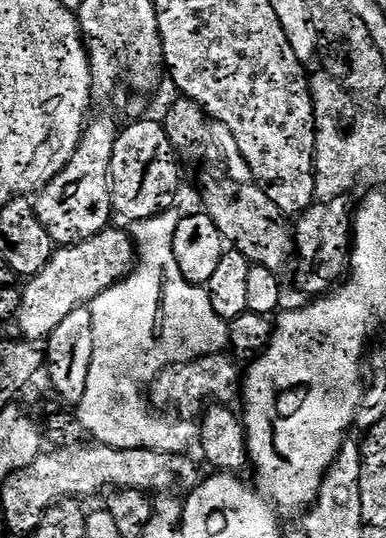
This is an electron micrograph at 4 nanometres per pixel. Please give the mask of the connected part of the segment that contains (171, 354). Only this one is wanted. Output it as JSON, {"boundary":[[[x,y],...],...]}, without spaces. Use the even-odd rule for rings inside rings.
{"boundary":[[[167,211],[133,222],[132,236],[136,246],[134,268],[125,279],[108,287],[108,291],[101,293],[88,305],[92,315],[92,367],[88,367],[88,384],[84,386],[84,399],[80,399],[76,406],[76,416],[87,434],[99,445],[186,453],[189,445],[194,445],[199,436],[199,426],[193,420],[167,415],[148,404],[148,386],[165,369],[225,350],[230,343],[228,322],[212,311],[212,303],[204,299],[203,286],[193,285],[184,279],[180,263],[176,263],[172,239],[178,219],[177,212]]]}

